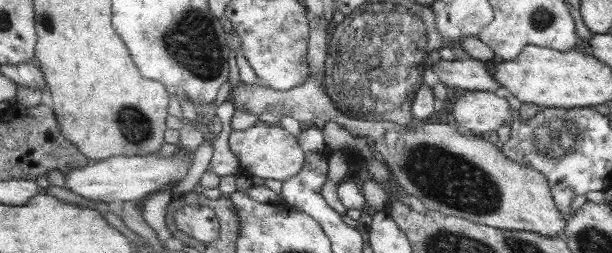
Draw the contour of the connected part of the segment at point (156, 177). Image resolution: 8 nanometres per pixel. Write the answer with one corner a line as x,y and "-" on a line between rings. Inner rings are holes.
157,153
143,156
112,156
102,160
94,160
86,167
73,169
65,177
65,187
84,199
90,201
132,201
138,202
142,198
148,197
151,193
161,190
164,186
172,186
186,174
191,160
188,160
188,154
181,157
170,156
162,157

